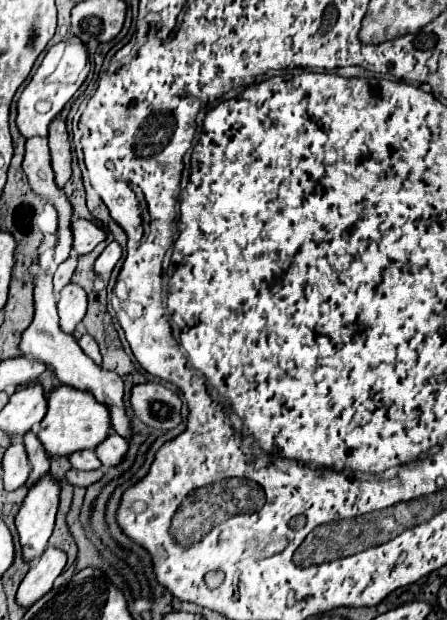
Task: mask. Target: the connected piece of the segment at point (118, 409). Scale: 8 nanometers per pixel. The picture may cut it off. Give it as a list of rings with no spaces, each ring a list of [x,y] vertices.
[[[34,265],[32,275],[36,277],[36,291],[34,291],[36,315],[34,315],[32,325],[22,335],[22,343],[20,343],[22,353],[24,355],[26,353],[38,355],[42,363],[46,363],[54,369],[54,375],[58,377],[58,381],[62,385],[70,385],[70,387],[80,389],[80,391],[88,391],[102,405],[108,405],[110,413],[112,413],[112,427],[124,439],[132,439],[132,425],[130,425],[130,419],[128,419],[126,407],[124,407],[124,383],[122,383],[122,379],[114,371],[108,371],[108,369],[96,365],[92,359],[88,359],[84,355],[84,351],[80,349],[78,341],[72,335],[62,333],[60,323],[58,323],[58,313],[56,313],[56,301],[52,297],[52,277],[46,275],[46,271],[40,269],[40,265]]]

